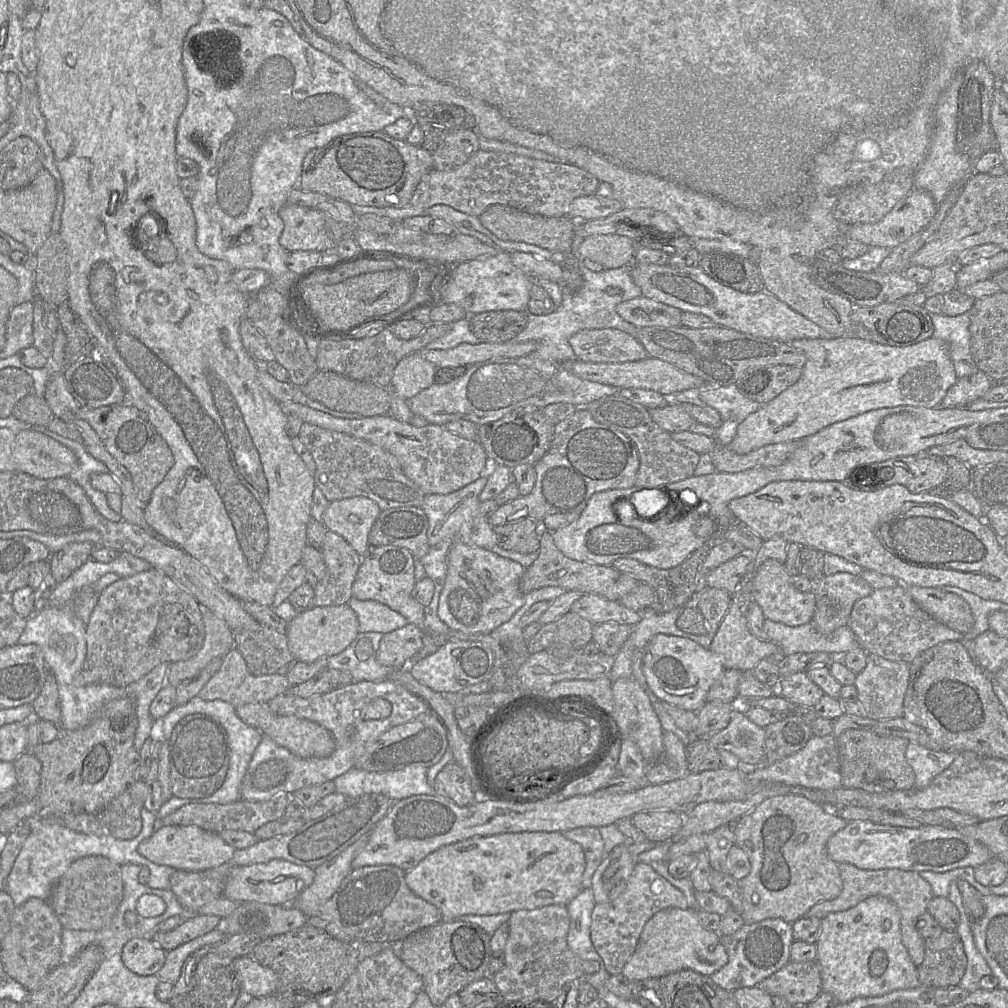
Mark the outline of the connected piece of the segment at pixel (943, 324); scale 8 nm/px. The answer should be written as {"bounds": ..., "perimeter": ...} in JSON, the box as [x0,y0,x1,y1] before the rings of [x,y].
{"bounds":[931,312,978,379],"perimeter":[[[970,312],[957,316],[931,314],[933,336],[948,346],[958,379],[978,371],[970,349]]]}

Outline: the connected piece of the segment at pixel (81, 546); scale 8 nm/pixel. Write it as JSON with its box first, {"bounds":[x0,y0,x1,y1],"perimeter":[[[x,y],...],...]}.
{"bounds":[48,542,94,583],"perimeter":[[[74,542],[52,553],[48,561],[56,583],[65,581],[74,571],[88,561],[94,547],[91,542]]]}

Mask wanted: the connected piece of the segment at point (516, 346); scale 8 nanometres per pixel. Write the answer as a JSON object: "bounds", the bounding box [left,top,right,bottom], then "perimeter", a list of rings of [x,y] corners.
{"bounds":[420,341,537,368],"perimeter":[[[534,341],[504,343],[480,342],[478,344],[462,343],[451,349],[427,349],[424,347],[420,355],[434,363],[437,368],[471,366],[494,357],[517,358],[526,356],[537,349]]]}

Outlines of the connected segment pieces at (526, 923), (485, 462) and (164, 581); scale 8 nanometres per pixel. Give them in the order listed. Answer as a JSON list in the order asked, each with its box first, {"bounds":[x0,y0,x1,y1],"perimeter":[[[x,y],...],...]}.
[{"bounds":[493,904,600,1006],"perimeter":[[[552,904],[510,913],[509,936],[502,955],[503,967],[493,975],[493,981],[503,999],[517,1006],[537,1001],[555,1006],[554,1001],[565,983],[598,972],[600,966],[597,961],[583,960],[569,948],[569,925],[567,905]]]},{"bounds":[280,401,490,494],"perimeter":[[[293,401],[280,402],[286,414],[295,414],[305,423],[369,441],[393,454],[404,474],[426,494],[449,494],[477,480],[489,469],[490,460],[478,440],[469,440],[449,431],[443,425],[415,427],[391,415],[368,416],[359,419],[336,418]]]},{"bounds":[74,568,205,687],"perimeter":[[[151,568],[147,571],[137,573],[130,577],[120,577],[117,581],[107,586],[99,595],[97,603],[91,613],[89,623],[86,626],[87,653],[82,670],[74,677],[76,686],[86,686],[91,684],[108,684],[116,687],[123,687],[136,682],[157,665],[167,662],[188,660],[201,649],[205,637],[203,624],[203,608],[197,600],[186,590],[180,588],[172,579]]]}]

